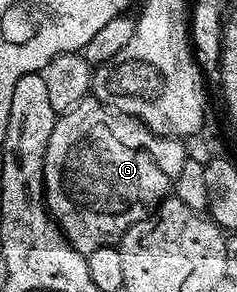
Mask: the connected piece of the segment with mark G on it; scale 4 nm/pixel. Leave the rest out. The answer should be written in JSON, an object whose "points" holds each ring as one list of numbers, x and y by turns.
{"points":[[88,96,82,99,78,106,71,108,70,111,58,117,55,128,51,132,51,140,47,140,47,156,45,157,45,207,49,209,49,217,61,227,61,231,64,232,66,240,81,254,86,256,91,252,95,252,95,248,103,248,104,246,112,246,120,243,121,237,136,222,152,214,164,198,170,197,174,193,177,177,180,176,180,172,182,172,187,159,185,145,186,143,182,139,166,138,164,134,156,134,154,130,148,130,138,118,132,118,130,114,122,114,120,110,105,105,98,98]]}

